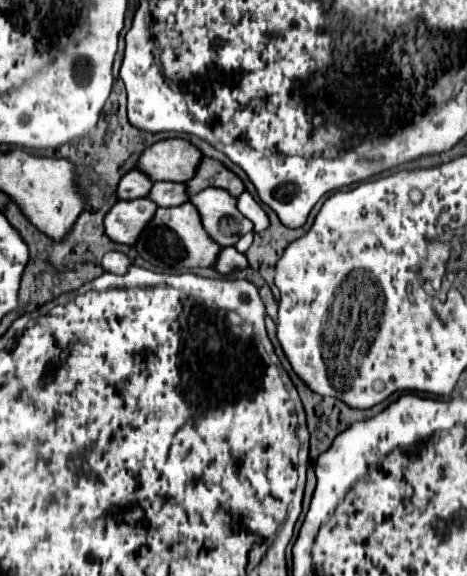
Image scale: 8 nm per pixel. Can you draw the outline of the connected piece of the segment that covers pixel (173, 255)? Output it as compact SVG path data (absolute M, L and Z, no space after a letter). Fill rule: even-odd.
M183 203L171 209L159 209L149 227L143 231L135 249L145 261L165 273L185 273L195 267L213 267L221 251L221 247L211 237L207 237L207 231L203 229L199 219L199 211L191 203Z

